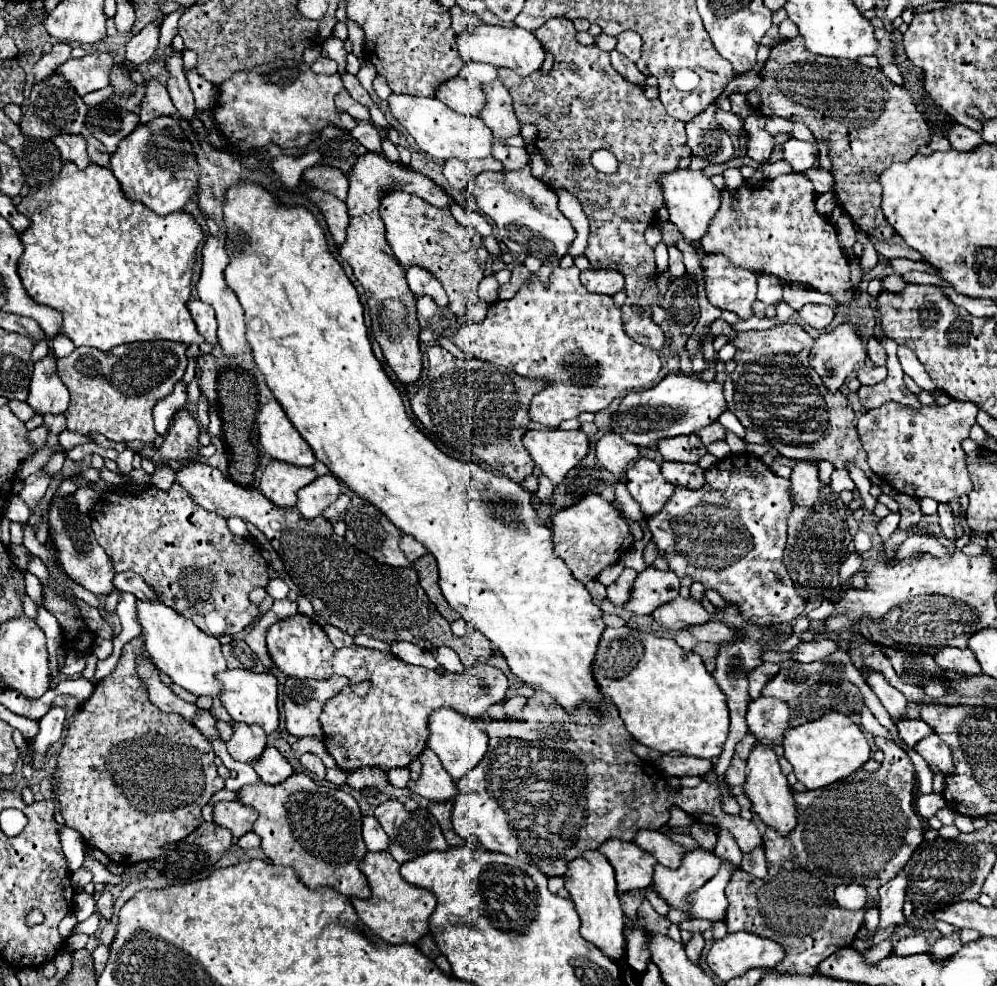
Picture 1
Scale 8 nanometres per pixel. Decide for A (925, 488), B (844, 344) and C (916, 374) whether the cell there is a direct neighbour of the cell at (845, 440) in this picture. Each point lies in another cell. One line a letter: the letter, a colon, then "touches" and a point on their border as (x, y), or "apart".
A: touches (863, 447)
B: touches (817, 372)
C: apart

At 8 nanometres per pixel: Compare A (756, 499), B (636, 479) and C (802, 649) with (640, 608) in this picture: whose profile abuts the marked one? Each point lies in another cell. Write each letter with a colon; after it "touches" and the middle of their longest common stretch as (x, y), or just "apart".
A: touches (675, 573)
B: apart
C: apart

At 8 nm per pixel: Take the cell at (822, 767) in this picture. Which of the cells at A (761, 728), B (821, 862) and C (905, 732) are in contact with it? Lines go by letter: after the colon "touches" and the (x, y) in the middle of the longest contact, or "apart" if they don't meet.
A: touches (782, 735)
B: touches (835, 782)
C: apart

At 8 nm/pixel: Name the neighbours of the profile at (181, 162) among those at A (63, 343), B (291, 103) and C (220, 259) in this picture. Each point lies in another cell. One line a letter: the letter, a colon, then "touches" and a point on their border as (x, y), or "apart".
A: apart
B: apart
C: apart

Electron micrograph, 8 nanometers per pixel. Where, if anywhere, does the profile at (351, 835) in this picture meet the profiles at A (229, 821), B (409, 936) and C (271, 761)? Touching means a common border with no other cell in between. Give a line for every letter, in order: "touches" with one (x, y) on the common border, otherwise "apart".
A: touches (253, 809)
B: touches (365, 879)
C: touches (276, 783)

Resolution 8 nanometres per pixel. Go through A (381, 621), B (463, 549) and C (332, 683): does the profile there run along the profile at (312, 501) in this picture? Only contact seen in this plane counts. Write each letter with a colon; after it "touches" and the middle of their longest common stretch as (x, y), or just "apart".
A: touches (303, 515)
B: touches (336, 477)
C: apart

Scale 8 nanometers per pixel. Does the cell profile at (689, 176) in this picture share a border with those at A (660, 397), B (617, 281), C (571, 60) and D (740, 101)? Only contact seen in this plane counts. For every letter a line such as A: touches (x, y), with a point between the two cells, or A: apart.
A: apart
B: apart
C: touches (659, 186)
D: apart

